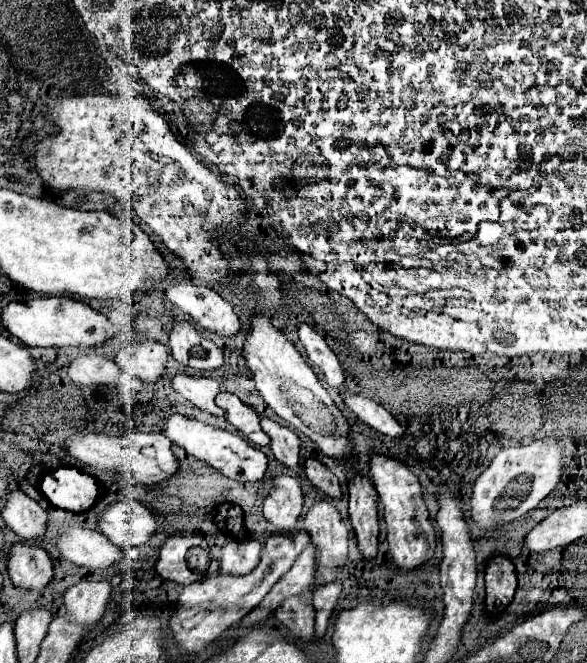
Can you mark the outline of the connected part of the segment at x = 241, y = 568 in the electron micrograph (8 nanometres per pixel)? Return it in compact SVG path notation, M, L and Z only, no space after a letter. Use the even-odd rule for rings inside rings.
M253 538L245 540L245 542L227 540L227 544L223 546L221 572L245 576L253 568L257 568L259 556L261 556L261 546L257 540L253 540Z

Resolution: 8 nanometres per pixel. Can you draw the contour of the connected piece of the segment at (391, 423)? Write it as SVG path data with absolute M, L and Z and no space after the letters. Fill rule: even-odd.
M345 392L345 404L349 410L353 410L357 414L359 420L363 420L369 428L389 436L389 438L395 438L395 440L403 440L405 438L405 430L403 426L379 404L375 404L373 400L365 398L365 396L359 396L359 394L351 394L351 392Z

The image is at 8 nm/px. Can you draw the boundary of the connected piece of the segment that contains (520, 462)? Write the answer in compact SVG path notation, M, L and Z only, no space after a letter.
M555 436L533 440L529 446L513 446L501 450L473 484L471 520L481 530L491 530L499 528L501 524L513 522L519 516L527 514L529 510L537 508L537 504L561 480L561 468L563 468L561 456L563 446Z

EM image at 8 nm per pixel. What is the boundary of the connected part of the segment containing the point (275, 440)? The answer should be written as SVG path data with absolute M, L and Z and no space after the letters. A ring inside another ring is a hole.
M263 418L261 426L271 438L271 450L275 454L275 458L283 466L293 470L297 476L305 478L305 472L303 472L303 466L301 466L301 454L299 454L301 452L301 440L295 434L295 430L281 426L281 424L277 424L269 418Z

